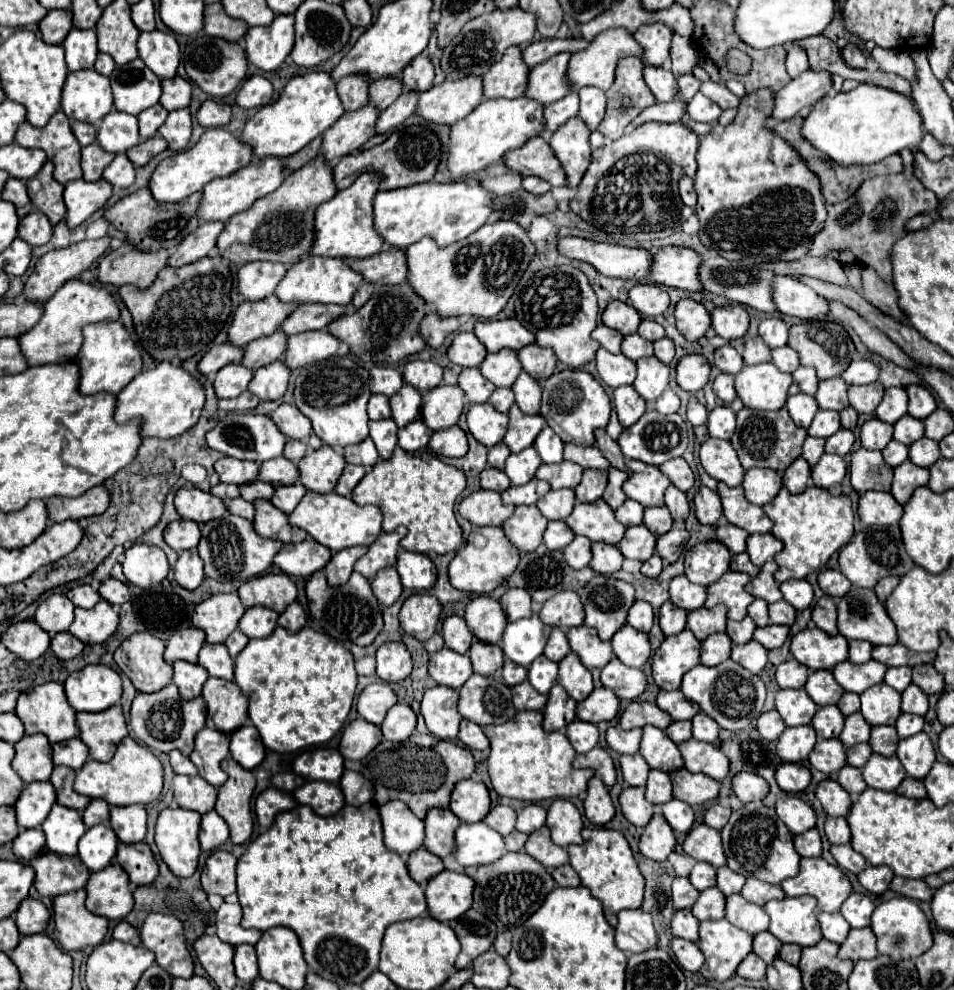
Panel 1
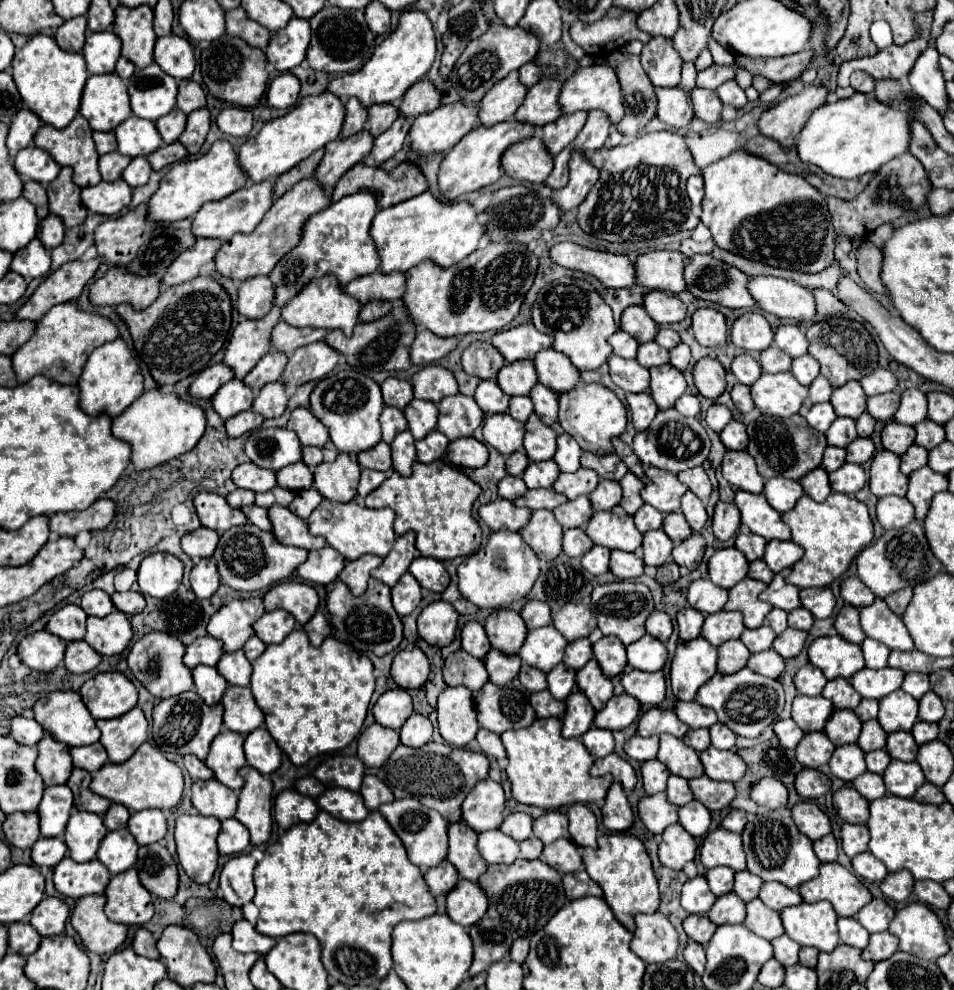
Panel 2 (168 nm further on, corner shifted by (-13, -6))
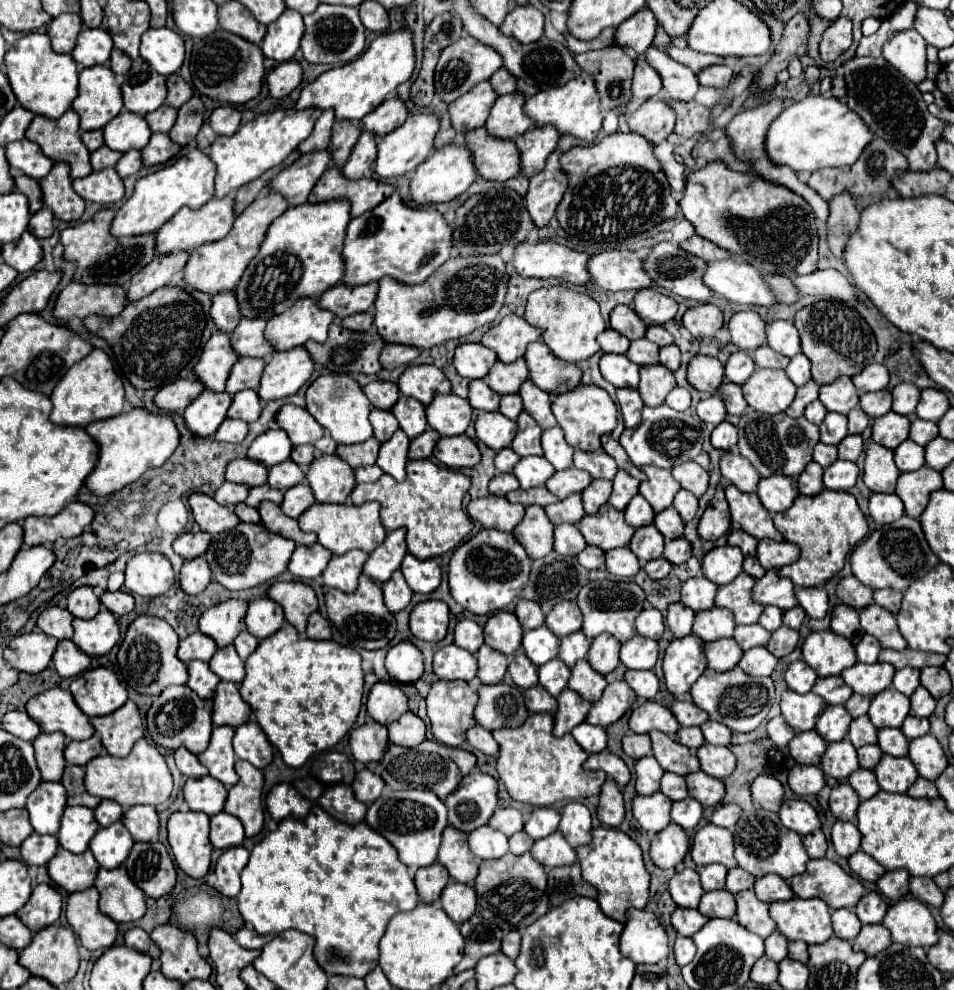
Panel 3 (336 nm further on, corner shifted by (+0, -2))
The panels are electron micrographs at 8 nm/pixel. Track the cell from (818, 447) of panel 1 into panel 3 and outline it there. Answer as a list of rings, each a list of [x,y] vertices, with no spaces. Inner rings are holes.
[[[817,444],[815,446],[815,450],[813,450],[813,460],[819,464],[819,466],[823,466],[823,468],[827,468],[827,466],[831,466],[831,462],[835,462],[837,460],[837,446],[829,446],[829,444]]]

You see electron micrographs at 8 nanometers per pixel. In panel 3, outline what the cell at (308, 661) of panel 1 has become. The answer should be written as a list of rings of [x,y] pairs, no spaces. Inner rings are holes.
[[[285,622],[279,632],[259,642],[257,650],[245,660],[245,672],[247,674],[239,686],[241,698],[253,708],[253,716],[267,740],[281,752],[283,762],[291,768],[299,768],[313,754],[333,748],[357,720],[363,698],[363,670],[361,656],[355,648],[341,646],[333,640],[301,638],[297,630]]]

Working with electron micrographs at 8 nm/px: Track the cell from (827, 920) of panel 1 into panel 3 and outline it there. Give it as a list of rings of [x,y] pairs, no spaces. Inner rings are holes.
[[[833,910],[831,922],[833,922],[835,936],[849,940],[849,942],[853,942],[861,930],[861,922],[853,910]]]

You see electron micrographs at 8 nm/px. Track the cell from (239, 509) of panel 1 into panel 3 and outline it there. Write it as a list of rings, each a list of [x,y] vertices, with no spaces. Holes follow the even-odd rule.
[[[243,502],[235,506],[235,514],[239,516],[239,520],[241,520],[241,522],[251,522],[251,524],[259,524],[259,522],[261,522],[259,512],[257,512],[255,508],[251,508],[251,506],[247,506],[247,504],[243,504]]]

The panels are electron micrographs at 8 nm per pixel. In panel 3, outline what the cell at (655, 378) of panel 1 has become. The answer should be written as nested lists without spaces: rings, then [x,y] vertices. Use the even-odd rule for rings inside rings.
[[[663,364],[641,366],[641,382],[639,394],[645,406],[659,406],[665,402],[665,396],[675,388],[675,376]]]

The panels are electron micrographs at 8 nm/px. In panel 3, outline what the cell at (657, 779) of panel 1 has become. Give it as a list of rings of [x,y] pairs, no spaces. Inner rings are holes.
[[[665,772],[661,778],[661,792],[669,796],[671,800],[683,800],[687,796],[687,786],[685,778],[673,772]]]

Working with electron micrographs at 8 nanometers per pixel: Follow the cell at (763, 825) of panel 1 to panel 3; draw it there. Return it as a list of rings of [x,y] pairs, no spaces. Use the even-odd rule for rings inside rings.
[[[761,808],[753,812],[743,812],[737,826],[733,828],[733,836],[735,836],[735,860],[739,868],[747,870],[755,878],[777,874],[783,880],[789,880],[795,874],[805,872],[805,864],[809,856],[805,852],[803,840],[797,832],[787,830],[775,812],[769,814],[767,810],[761,810]]]

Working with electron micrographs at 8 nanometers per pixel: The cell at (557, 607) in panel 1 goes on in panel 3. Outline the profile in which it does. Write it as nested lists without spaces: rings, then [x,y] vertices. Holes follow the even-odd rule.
[[[567,600],[555,604],[545,618],[545,626],[559,638],[581,630],[581,612],[577,604]]]

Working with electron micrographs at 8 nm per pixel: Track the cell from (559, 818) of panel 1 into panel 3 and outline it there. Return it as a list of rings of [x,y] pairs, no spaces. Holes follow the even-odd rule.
[[[569,802],[561,812],[559,832],[573,846],[583,846],[591,842],[591,812],[581,802]]]

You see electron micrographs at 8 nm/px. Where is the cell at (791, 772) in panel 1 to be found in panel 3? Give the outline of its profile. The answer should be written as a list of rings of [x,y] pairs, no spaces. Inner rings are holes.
[[[795,764],[789,772],[789,788],[797,796],[817,796],[825,784],[825,774],[817,766]]]

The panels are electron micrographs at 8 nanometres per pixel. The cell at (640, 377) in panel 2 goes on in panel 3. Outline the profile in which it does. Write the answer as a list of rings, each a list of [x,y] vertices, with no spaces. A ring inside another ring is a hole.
[[[603,354],[599,368],[603,378],[615,388],[637,388],[639,384],[639,366],[623,354]]]

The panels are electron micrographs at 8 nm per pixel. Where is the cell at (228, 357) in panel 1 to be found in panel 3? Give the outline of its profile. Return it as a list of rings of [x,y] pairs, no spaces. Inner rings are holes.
[[[181,378],[173,384],[163,386],[157,396],[155,396],[155,404],[165,410],[165,412],[183,412],[191,400],[195,400],[201,392],[205,390],[203,384],[199,384],[199,378]]]

